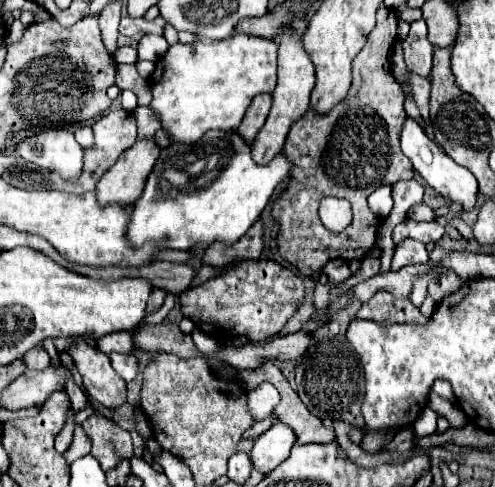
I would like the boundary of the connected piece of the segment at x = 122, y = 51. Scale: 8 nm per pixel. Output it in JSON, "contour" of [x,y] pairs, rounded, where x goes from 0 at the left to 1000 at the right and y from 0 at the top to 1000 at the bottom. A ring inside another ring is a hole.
{"contour":[[[238,97],[230,121],[234,121],[234,129],[263,129],[263,133],[271,133],[275,101],[271,97]]]}

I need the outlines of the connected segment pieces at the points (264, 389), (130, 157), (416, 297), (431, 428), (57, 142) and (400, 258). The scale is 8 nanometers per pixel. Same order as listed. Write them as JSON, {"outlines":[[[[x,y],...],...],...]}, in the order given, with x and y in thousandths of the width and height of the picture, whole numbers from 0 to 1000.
{"outlines":[[[[529,786],[521,799],[501,803],[501,844],[509,844],[509,856],[517,864],[537,860],[549,848],[549,840],[562,832],[562,823],[566,811],[558,795],[545,786]]],[[[311,285],[275,290],[259,310],[251,310],[238,331],[206,359],[194,380],[194,400],[202,421],[246,421],[263,425],[291,392],[295,363],[303,359],[323,306]]],[[[857,565],[857,569],[848,569],[848,573],[836,577],[836,593],[832,593],[832,602],[828,602],[828,618],[832,618],[840,630],[853,630],[853,622],[861,610],[865,573],[869,573],[869,569]]],[[[867,836],[857,838],[836,867],[836,885],[844,897],[881,889],[883,848]]],[[[105,265],[32,294],[32,314],[53,331],[117,351],[129,368],[149,372],[166,351],[170,306],[133,265]]],[[[816,495],[812,503],[800,507],[796,532],[792,532],[792,556],[804,556],[816,544],[832,544],[832,540],[861,540],[865,536],[865,515],[857,507],[857,499],[848,495]]]]}

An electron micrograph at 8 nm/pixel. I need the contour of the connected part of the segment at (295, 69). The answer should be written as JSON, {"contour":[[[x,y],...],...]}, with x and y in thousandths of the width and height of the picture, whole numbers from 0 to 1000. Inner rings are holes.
{"contour":[[[574,55],[562,72],[562,88],[566,88],[566,101],[562,101],[562,175],[549,191],[549,224],[545,224],[545,236],[541,236],[533,261],[525,265],[517,285],[509,290],[509,326],[525,339],[545,335],[558,322],[558,314],[570,310],[590,253],[622,228],[626,187],[634,179],[634,133],[626,125],[622,109],[614,105],[606,80],[582,55]]]}

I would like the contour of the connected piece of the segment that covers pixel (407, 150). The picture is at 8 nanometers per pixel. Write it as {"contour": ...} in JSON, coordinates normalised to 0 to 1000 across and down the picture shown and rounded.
{"contour":[[[820,244],[816,265],[812,265],[812,310],[816,318],[832,331],[836,347],[857,363],[857,372],[885,392],[893,405],[909,405],[909,413],[917,417],[933,417],[933,425],[945,433],[958,425],[962,417],[962,400],[966,400],[966,376],[962,363],[949,359],[945,347],[937,347],[933,339],[925,339],[917,326],[909,326],[897,306],[889,306],[861,273],[857,265],[836,248],[836,244]]]}

